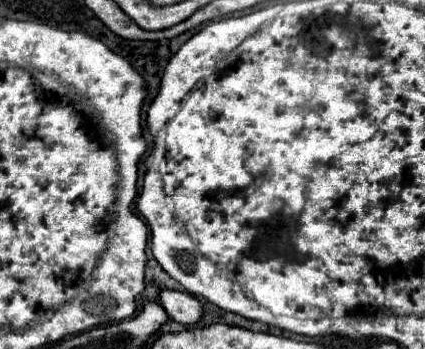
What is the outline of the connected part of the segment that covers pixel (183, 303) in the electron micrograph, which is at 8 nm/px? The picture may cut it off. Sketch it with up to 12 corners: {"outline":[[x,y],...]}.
{"outline":[[163,291],[161,305],[171,319],[197,325],[203,305],[197,297]]}

